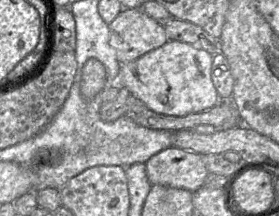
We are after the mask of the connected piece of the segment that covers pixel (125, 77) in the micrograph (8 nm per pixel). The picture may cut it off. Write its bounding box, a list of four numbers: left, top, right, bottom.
[118,41,220,117]

